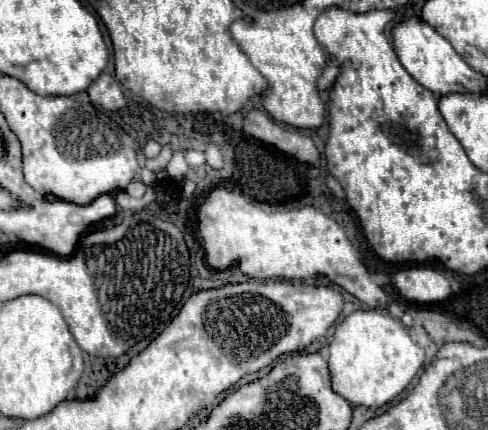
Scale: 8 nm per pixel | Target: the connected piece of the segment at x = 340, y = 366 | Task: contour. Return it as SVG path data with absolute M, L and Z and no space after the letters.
M386 309L354 311L336 327L330 341L332 391L348 399L352 407L380 407L398 397L424 363L424 349L412 341L408 329Z

